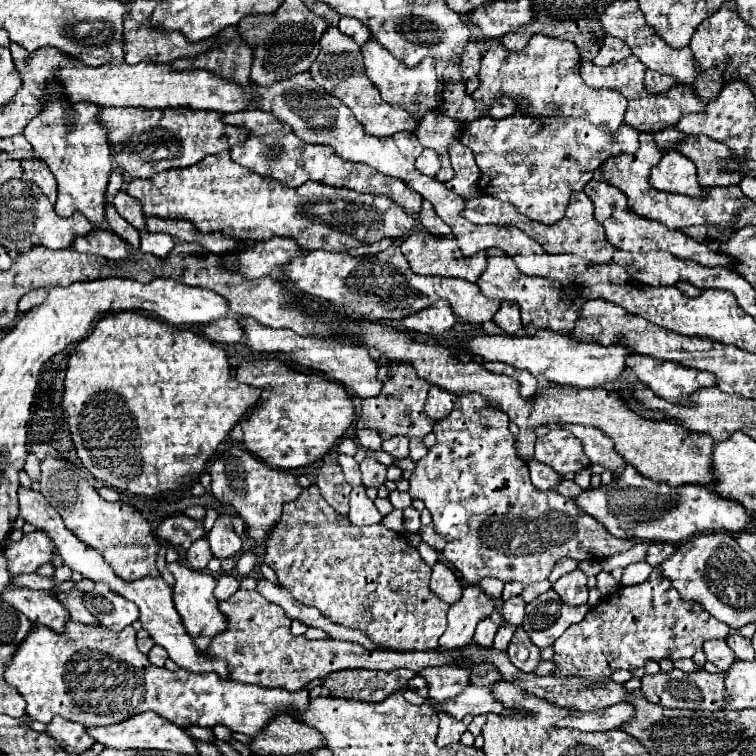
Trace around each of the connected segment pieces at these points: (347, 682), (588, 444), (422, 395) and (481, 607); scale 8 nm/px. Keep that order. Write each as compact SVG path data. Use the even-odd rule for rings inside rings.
M410 669L394 671L336 671L326 677L324 687L332 691L332 697L360 699L378 703L388 695L402 691L416 673Z
M560 425L564 429L570 429L584 445L584 451L586 455L590 457L592 463L598 463L602 465L604 469L610 469L610 471L618 471L620 467L624 467L624 459L616 453L614 449L614 441L602 431L602 429L596 429L596 427L584 427L584 425Z
M390 361L378 369L378 379L384 383L378 397L372 401L362 401L362 409L356 421L356 429L374 429L382 439L390 439L394 435L404 437L424 437L432 433L434 419L424 413L424 403L430 385L416 375L414 367L404 361Z
M466 585L462 599L454 603L448 611L448 627L440 637L442 649L460 649L472 643L476 625L490 617L494 611L494 601L476 585Z

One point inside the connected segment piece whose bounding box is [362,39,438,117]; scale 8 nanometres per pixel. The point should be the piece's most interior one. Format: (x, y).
(415, 88)

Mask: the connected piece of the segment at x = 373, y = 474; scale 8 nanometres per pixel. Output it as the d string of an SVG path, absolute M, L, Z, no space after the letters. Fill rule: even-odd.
M366 457L362 463L360 463L360 469L362 469L362 481L366 487L382 487L386 483L386 471L388 467L378 463L376 459L372 457Z

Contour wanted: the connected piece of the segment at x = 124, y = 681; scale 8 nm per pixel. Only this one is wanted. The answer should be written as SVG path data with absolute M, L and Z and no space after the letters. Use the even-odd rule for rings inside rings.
M68 621L64 635L34 625L32 635L18 647L12 663L6 667L6 681L26 699L26 713L32 719L50 723L54 715L60 715L84 727L114 725L138 713L154 711L178 727L226 725L234 733L254 737L268 725L268 719L280 715L280 707L294 705L304 711L310 701L306 689L290 693L238 681L222 681L212 673L154 667L148 657L138 651L134 627L114 633L100 625L88 627L76 621Z

